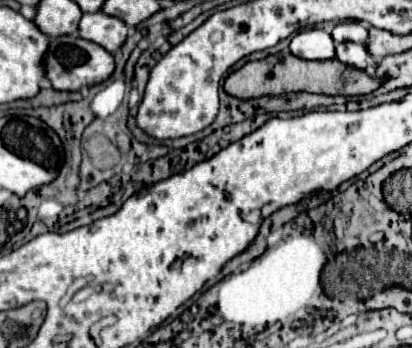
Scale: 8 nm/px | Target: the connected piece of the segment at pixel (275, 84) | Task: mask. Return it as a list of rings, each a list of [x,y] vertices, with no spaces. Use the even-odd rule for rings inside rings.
[[[279,52],[273,56],[267,56],[263,60],[247,62],[243,68],[237,72],[231,72],[225,80],[225,92],[241,98],[241,100],[251,100],[251,98],[261,98],[261,96],[279,96],[279,94],[291,94],[291,92],[313,92],[313,94],[331,94],[331,96],[359,96],[359,94],[369,94],[373,92],[381,80],[371,78],[363,70],[353,70],[339,62],[337,58],[333,60],[301,60],[295,58],[291,52]]]

